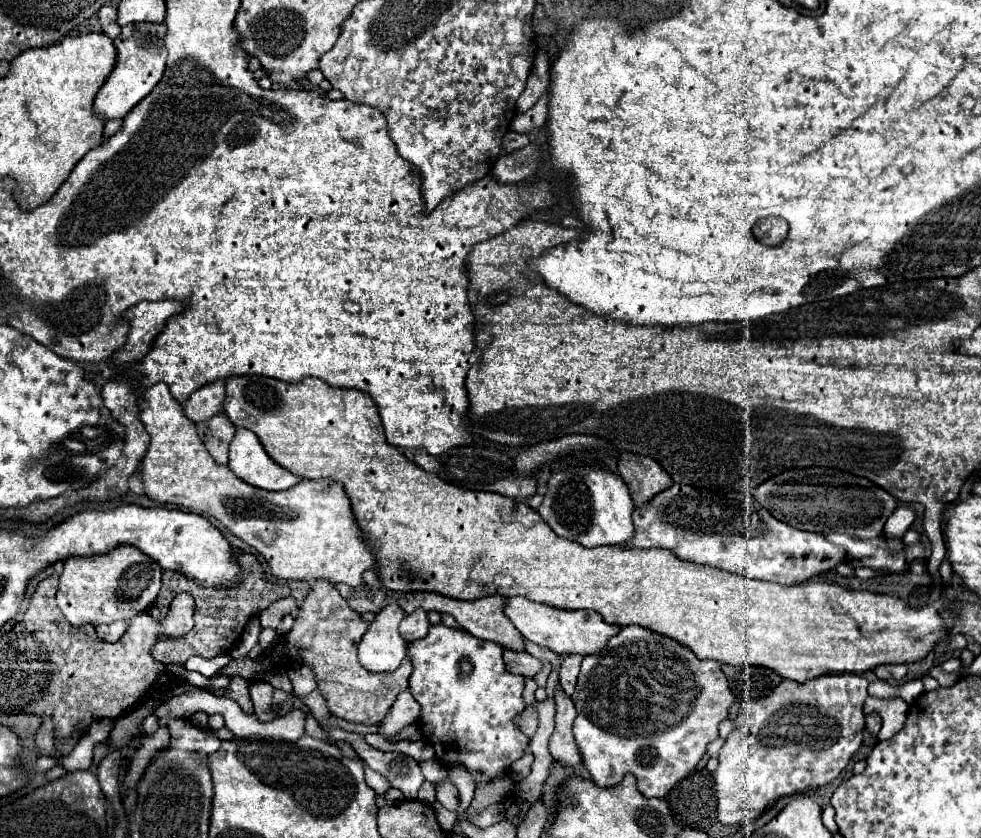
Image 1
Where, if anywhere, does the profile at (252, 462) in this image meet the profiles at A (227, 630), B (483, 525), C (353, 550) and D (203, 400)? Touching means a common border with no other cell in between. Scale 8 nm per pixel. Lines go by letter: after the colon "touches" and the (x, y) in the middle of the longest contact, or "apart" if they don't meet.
A: apart
B: touches (269, 455)
C: touches (260, 487)
D: apart

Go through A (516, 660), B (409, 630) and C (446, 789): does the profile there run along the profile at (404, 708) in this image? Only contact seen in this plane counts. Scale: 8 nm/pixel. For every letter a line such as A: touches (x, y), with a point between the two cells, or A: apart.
A: apart
B: apart
C: apart

